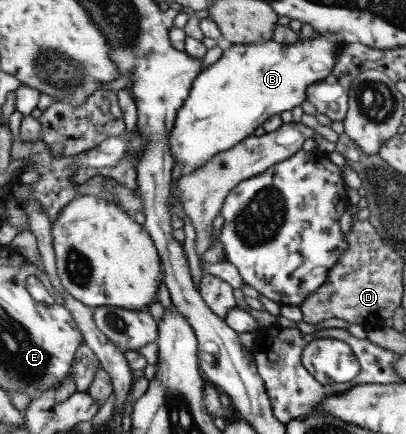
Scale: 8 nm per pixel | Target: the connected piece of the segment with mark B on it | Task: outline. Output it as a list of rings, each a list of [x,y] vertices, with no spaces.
[[[317,31],[312,39],[299,39],[290,45],[273,39],[260,43],[226,44],[222,56],[199,73],[188,100],[177,115],[176,126],[169,135],[175,166],[180,166],[183,173],[199,170],[201,166],[207,166],[217,154],[227,153],[244,142],[245,138],[253,136],[253,132],[264,127],[274,114],[287,110],[297,113],[301,104],[308,100],[308,89],[332,73],[340,55],[340,46],[347,40],[343,34],[323,34]]]

